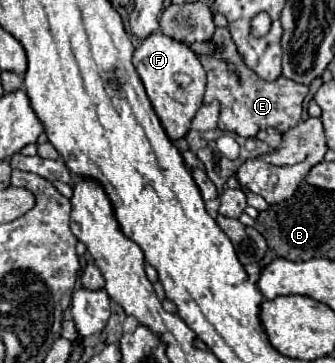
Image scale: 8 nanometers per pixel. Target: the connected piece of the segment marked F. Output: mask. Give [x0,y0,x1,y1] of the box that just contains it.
[134,33,206,141]

